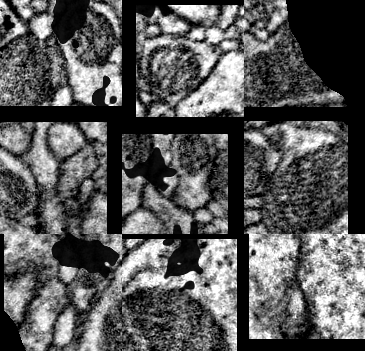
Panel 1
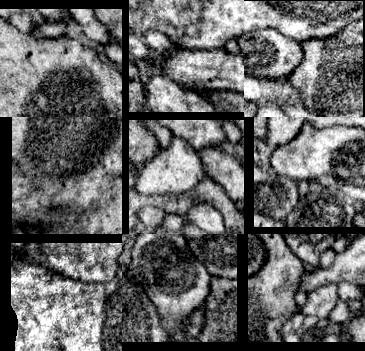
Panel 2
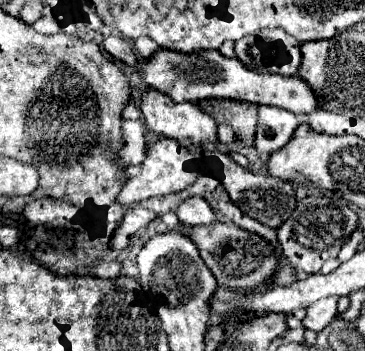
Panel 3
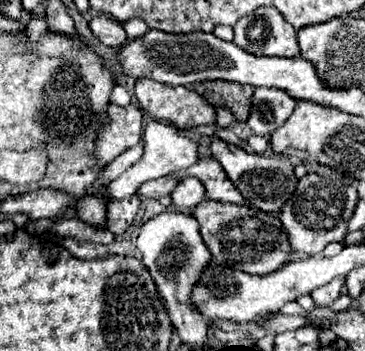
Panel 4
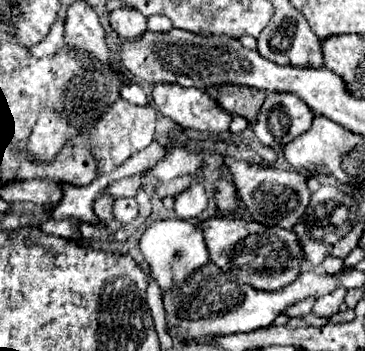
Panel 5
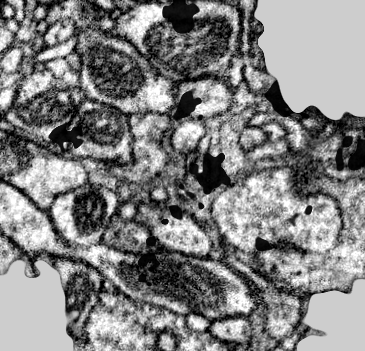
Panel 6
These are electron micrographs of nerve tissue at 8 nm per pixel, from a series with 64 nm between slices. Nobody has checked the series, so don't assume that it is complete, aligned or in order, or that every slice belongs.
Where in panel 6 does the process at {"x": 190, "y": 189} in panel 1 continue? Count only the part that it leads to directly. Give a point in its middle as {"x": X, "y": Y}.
{"x": 110, "y": 70}

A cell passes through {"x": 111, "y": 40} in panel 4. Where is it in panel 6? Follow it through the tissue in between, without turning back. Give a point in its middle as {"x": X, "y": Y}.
{"x": 236, "y": 331}

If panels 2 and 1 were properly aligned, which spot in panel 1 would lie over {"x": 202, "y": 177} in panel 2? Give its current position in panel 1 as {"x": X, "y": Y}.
{"x": 140, "y": 207}

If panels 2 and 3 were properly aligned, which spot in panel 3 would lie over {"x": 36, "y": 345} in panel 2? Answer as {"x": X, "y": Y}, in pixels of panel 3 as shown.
{"x": 21, "y": 342}

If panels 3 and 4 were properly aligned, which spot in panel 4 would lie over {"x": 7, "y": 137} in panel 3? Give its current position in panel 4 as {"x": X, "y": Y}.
{"x": 9, "y": 130}

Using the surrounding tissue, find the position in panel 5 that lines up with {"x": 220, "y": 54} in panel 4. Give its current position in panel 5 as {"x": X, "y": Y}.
{"x": 240, "y": 60}

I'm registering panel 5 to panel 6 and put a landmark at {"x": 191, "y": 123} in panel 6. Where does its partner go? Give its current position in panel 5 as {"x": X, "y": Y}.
{"x": 184, "y": 215}

